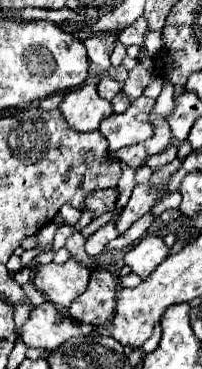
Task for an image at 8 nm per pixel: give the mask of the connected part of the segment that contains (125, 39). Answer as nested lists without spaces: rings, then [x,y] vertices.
[[[144,17],[138,18],[134,23],[127,26],[118,34],[118,41],[125,47],[132,45],[143,46],[145,32],[147,31],[148,24]]]

